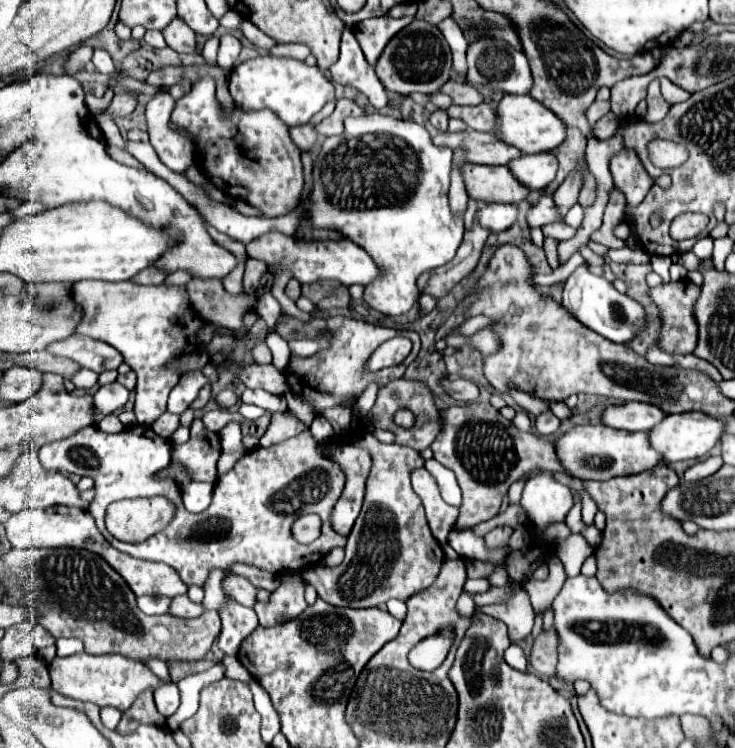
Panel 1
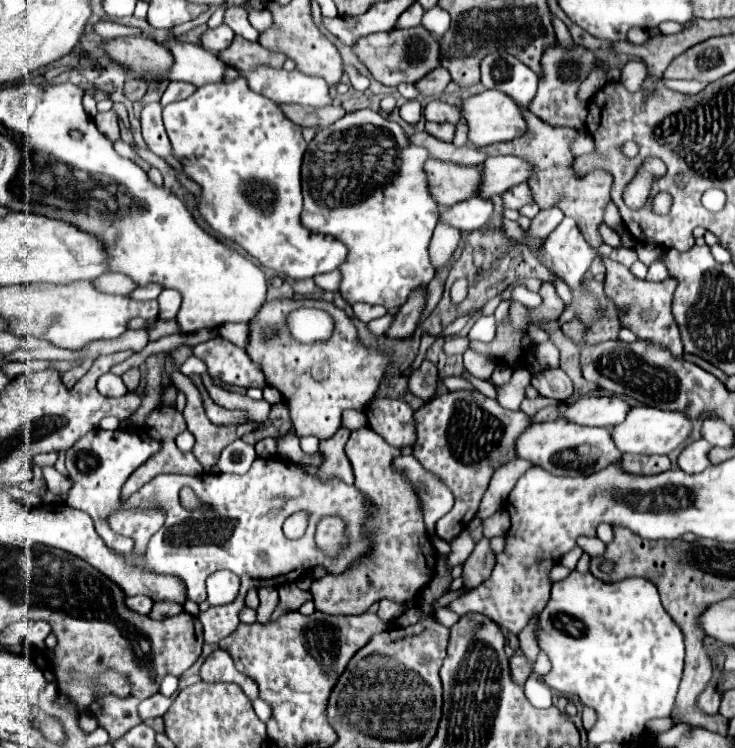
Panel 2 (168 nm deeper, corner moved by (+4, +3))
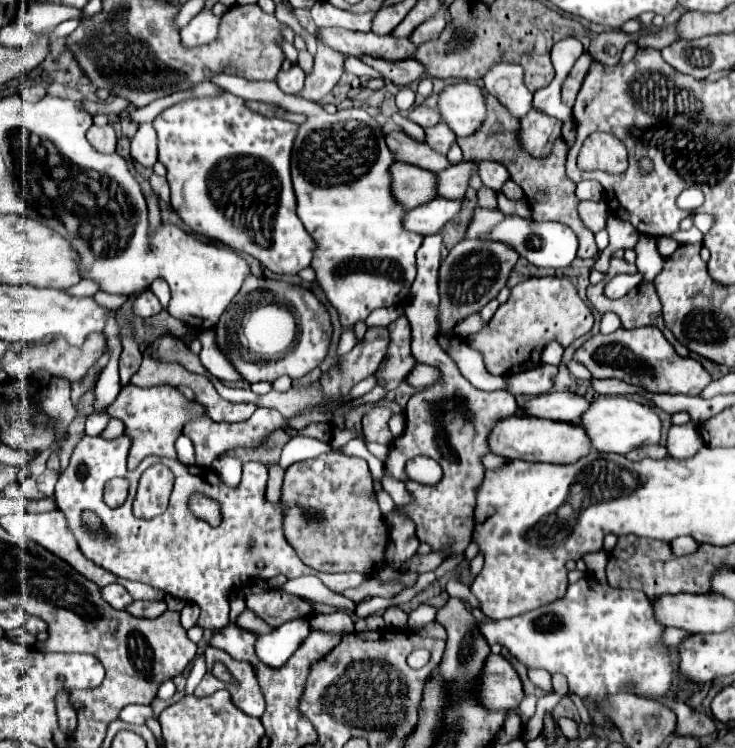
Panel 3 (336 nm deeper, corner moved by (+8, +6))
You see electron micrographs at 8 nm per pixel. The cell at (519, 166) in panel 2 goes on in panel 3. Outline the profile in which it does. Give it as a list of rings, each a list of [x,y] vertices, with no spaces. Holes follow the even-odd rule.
[[[464,161],[454,167],[446,167],[436,173],[436,193],[444,199],[462,199],[468,187],[470,171],[476,169],[470,161]]]

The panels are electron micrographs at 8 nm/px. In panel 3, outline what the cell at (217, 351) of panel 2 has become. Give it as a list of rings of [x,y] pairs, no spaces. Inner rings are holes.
[[[212,329],[202,331],[198,337],[200,337],[200,341],[202,341],[200,359],[202,359],[204,367],[206,367],[212,375],[216,375],[216,377],[222,379],[222,381],[238,381],[238,379],[242,379],[242,377],[236,373],[236,369],[232,369],[232,365],[226,361],[226,357],[218,351]]]

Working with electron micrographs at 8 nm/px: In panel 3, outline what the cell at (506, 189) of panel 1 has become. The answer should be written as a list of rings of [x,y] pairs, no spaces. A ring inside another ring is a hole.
[[[396,163],[390,169],[390,189],[394,199],[404,209],[414,209],[422,203],[436,199],[436,177],[414,165]]]

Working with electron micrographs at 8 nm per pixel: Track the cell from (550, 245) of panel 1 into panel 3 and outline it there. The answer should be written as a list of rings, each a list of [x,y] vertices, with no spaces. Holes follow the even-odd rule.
[[[496,191],[498,197],[498,209],[504,211],[506,215],[518,215],[524,219],[532,219],[532,211],[526,199],[508,199],[502,191]]]

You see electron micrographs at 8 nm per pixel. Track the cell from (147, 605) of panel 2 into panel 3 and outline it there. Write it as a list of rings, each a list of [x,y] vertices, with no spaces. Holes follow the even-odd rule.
[[[118,583],[102,587],[102,589],[100,589],[100,595],[102,595],[102,599],[104,599],[106,603],[110,603],[114,609],[124,609],[124,605],[128,605],[128,601],[132,599],[130,593],[128,593],[122,585],[118,585]]]

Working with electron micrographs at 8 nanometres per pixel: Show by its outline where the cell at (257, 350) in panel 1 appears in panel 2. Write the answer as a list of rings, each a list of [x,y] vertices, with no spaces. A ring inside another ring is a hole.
[[[226,324],[226,326],[220,326],[220,336],[236,342],[236,346],[246,350],[248,340],[250,340],[250,324]]]

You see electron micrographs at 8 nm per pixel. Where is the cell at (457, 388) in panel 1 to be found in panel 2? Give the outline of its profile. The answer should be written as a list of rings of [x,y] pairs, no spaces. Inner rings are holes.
[[[424,360],[422,366],[412,372],[410,382],[408,382],[408,388],[410,388],[416,396],[420,396],[420,398],[424,398],[424,400],[430,400],[430,398],[434,398],[436,384],[438,384],[438,368],[436,368],[434,362]]]

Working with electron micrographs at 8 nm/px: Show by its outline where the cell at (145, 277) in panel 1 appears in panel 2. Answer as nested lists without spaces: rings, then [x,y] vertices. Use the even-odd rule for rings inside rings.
[[[108,272],[104,276],[98,276],[94,280],[96,288],[102,288],[102,292],[112,292],[112,294],[130,294],[136,290],[136,282],[128,278],[126,274],[120,272]]]

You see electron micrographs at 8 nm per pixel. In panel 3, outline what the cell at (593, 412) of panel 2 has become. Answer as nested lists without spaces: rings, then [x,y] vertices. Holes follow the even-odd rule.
[[[552,391],[552,393],[546,393],[546,395],[526,399],[518,407],[518,411],[532,415],[532,417],[576,423],[576,417],[580,417],[580,413],[584,413],[584,409],[588,409],[588,405],[590,405],[590,401],[586,401],[578,393]]]

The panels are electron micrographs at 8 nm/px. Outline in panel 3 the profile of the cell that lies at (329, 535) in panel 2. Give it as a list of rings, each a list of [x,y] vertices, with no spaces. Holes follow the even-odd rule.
[[[328,453],[290,465],[284,475],[280,505],[282,505],[282,511],[286,513],[282,521],[286,541],[294,547],[302,563],[306,563],[308,567],[320,573],[356,571],[356,573],[362,573],[364,577],[372,577],[386,565],[384,551],[390,541],[388,527],[386,527],[384,515],[378,509],[372,479],[368,473],[368,464],[364,459]]]

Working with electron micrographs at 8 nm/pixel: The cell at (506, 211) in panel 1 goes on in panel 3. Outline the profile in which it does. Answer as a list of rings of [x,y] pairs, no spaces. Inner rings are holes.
[[[436,197],[436,201],[428,201],[412,211],[406,211],[402,225],[406,231],[432,235],[438,233],[444,227],[444,223],[450,221],[458,211],[460,211],[460,201]]]

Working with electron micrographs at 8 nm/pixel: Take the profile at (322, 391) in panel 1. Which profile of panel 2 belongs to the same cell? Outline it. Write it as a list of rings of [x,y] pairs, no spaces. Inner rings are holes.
[[[272,300],[260,308],[250,324],[252,332],[246,352],[264,368],[268,384],[282,392],[300,436],[316,434],[320,440],[332,438],[342,424],[344,410],[362,410],[370,404],[392,362],[392,352],[378,352],[360,344],[358,330],[346,312],[324,300]],[[302,306],[320,308],[334,318],[334,336],[328,342],[304,346],[292,340],[288,330],[286,338],[274,338],[284,328],[288,312]]]

